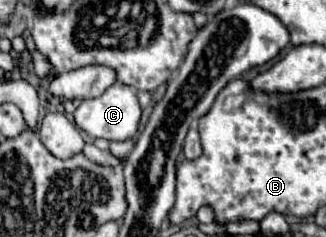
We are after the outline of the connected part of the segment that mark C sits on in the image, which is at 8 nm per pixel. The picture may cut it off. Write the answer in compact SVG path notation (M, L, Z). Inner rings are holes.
M115 82L111 88L105 90L105 94L97 98L83 100L81 106L73 114L75 124L85 130L91 138L105 138L105 140L127 140L133 138L139 126L141 108L137 102L137 90L131 86L123 86L121 82Z

